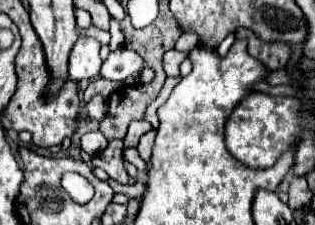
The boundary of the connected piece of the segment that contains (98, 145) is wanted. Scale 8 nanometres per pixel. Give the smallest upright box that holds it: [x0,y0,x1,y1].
[82,131,108,155]

